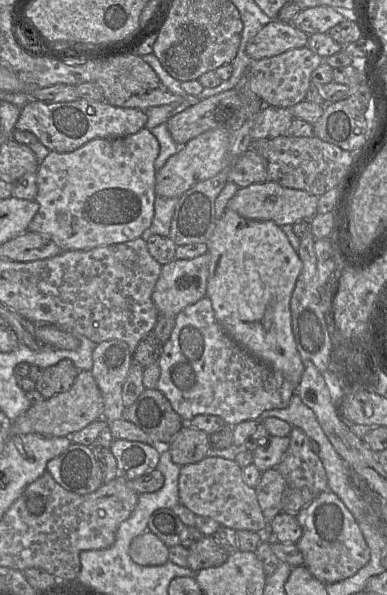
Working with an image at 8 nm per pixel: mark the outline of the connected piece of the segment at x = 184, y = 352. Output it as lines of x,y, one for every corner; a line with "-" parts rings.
205,296
185,307
175,317
175,326
170,338
163,344
158,363
161,372
157,389
170,401
184,423
196,415
208,414
222,418
229,426
235,426
247,420
257,419
264,411
288,406
295,393
295,387
281,372
252,356
223,330
215,318
209,297

